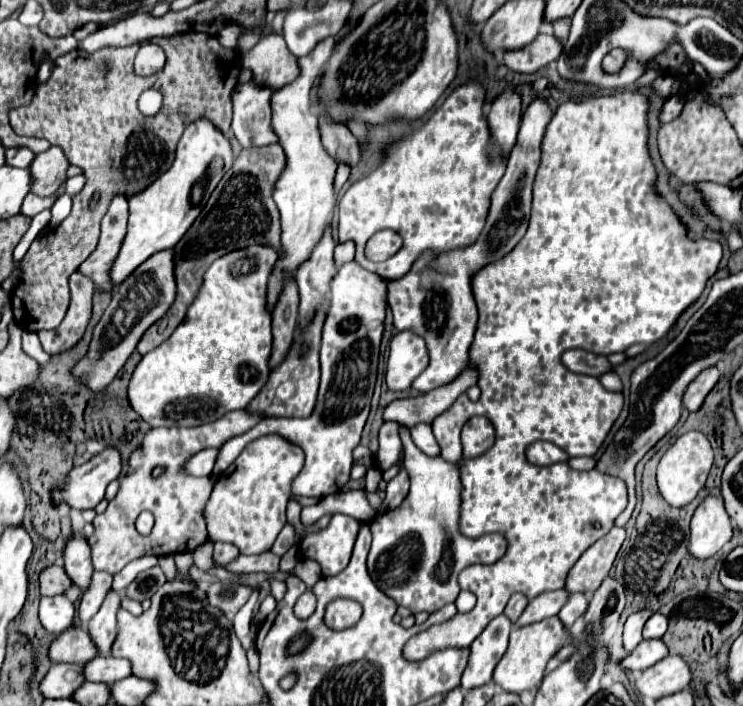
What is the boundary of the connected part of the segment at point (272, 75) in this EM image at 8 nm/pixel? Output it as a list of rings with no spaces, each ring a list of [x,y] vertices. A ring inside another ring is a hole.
[[[278,34],[262,36],[260,42],[244,54],[244,66],[252,70],[258,86],[272,90],[290,84],[300,72],[296,56],[290,54],[284,38]]]

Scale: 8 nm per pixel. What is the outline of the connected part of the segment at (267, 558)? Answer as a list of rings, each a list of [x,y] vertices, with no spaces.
[[[264,552],[260,556],[242,556],[236,558],[236,562],[222,566],[228,572],[264,572],[264,574],[276,574],[280,566],[280,556],[272,552]]]

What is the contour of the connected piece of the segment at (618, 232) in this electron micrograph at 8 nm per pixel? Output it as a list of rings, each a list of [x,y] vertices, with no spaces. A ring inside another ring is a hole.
[[[638,90],[634,92],[620,92],[620,94],[612,94],[612,96],[598,96],[598,98],[590,98],[586,102],[564,102],[558,106],[548,130],[546,130],[546,138],[542,144],[542,164],[538,170],[538,178],[534,184],[534,204],[532,204],[532,216],[530,216],[530,228],[526,232],[526,236],[522,238],[522,242],[518,242],[518,246],[508,252],[504,258],[490,262],[488,266],[484,266],[482,270],[478,270],[472,276],[472,294],[478,306],[478,326],[476,326],[476,334],[470,346],[470,354],[468,354],[468,368],[478,368],[478,386],[482,388],[482,394],[476,402],[472,402],[466,394],[462,394],[454,406],[450,410],[442,413],[431,426],[434,428],[434,436],[440,444],[442,456],[452,462],[452,464],[460,464],[460,482],[462,482],[462,492],[460,492],[460,532],[468,538],[478,538],[482,534],[490,534],[490,532],[500,532],[506,536],[508,540],[508,554],[504,554],[498,562],[490,564],[490,566],[468,566],[466,570],[460,572],[458,576],[458,584],[462,590],[470,590],[474,594],[478,594],[478,604],[474,606],[472,612],[462,614],[462,616],[452,616],[448,622],[436,624],[420,634],[416,634],[406,646],[404,646],[404,658],[412,660],[412,662],[422,662],[424,658],[428,658],[428,654],[434,654],[436,650],[448,650],[448,648],[470,648],[470,644],[484,632],[484,628],[488,626],[488,620],[496,618],[498,614],[504,612],[506,602],[510,600],[510,596],[514,592],[522,592],[528,598],[534,598],[542,592],[550,592],[550,590],[558,590],[564,588],[568,570],[578,562],[578,558],[604,534],[610,532],[610,528],[614,526],[614,520],[618,518],[618,514],[626,508],[628,504],[628,492],[626,492],[626,482],[622,478],[616,476],[604,476],[600,472],[580,472],[570,468],[568,462],[558,462],[552,466],[534,466],[526,460],[526,448],[536,442],[536,440],[546,440],[552,442],[556,446],[560,446],[562,450],[566,450],[572,456],[594,456],[600,446],[604,444],[612,424],[618,420],[622,408],[624,408],[624,396],[620,396],[618,392],[608,392],[604,390],[604,386],[600,384],[598,378],[592,376],[580,376],[570,372],[564,364],[562,364],[562,354],[568,348],[584,348],[584,350],[592,350],[596,354],[614,354],[614,352],[624,352],[628,350],[632,344],[644,342],[644,344],[652,344],[660,338],[664,338],[668,334],[668,330],[676,324],[676,320],[680,318],[680,314],[694,304],[700,294],[706,288],[706,282],[716,274],[718,264],[722,260],[722,246],[716,240],[708,240],[708,238],[698,238],[692,240],[688,238],[686,226],[682,224],[682,220],[678,218],[678,214],[672,210],[672,206],[662,200],[656,192],[656,168],[654,162],[648,154],[648,110],[650,110],[650,98]],[[472,416],[486,416],[496,432],[496,440],[494,446],[488,448],[484,454],[480,454],[478,458],[462,458],[462,442],[460,442],[460,430],[462,426],[472,418]],[[594,520],[598,520],[602,526],[600,530],[596,530],[592,524]]]

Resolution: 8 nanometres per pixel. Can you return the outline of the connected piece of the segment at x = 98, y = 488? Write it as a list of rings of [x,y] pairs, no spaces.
[[[108,448],[96,454],[92,460],[82,464],[80,468],[72,468],[62,486],[54,486],[50,496],[52,504],[66,504],[74,510],[88,510],[102,502],[106,486],[116,480],[122,472],[120,452],[116,448]]]

